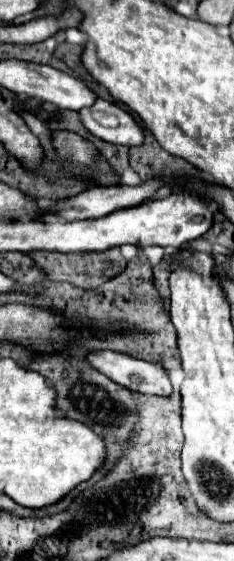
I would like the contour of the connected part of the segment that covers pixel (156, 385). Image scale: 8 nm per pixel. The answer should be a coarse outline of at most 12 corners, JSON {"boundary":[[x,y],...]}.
{"boundary":[[113,350],[85,360],[113,382],[143,394],[173,394],[167,372]]}

